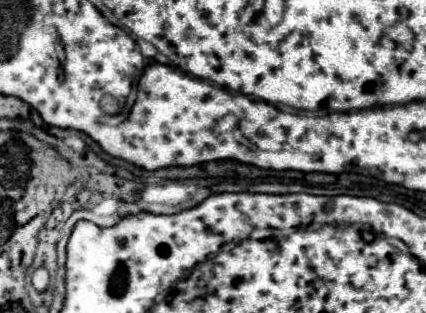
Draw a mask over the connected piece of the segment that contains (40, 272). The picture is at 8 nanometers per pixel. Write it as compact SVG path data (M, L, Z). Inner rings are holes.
M37 267L33 271L33 285L35 285L37 291L45 291L47 289L47 285L49 285L49 273L47 273L45 267Z

